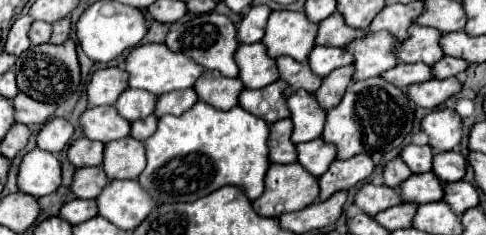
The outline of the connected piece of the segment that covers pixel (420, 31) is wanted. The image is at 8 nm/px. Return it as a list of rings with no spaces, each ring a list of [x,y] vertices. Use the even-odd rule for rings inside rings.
[[[412,24],[408,28],[408,38],[400,42],[400,46],[396,46],[396,58],[400,62],[424,62],[432,66],[444,56],[438,44],[440,36],[442,34],[434,28]]]

